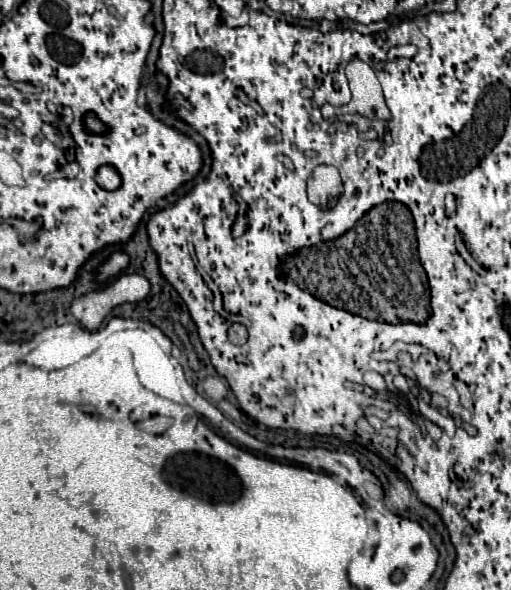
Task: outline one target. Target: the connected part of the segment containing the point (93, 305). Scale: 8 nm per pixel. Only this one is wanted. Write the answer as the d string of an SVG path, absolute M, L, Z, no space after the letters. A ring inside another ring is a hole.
M120 275L102 291L92 291L72 303L72 315L86 329L94 331L102 325L104 317L122 303L139 303L149 295L151 285L141 275Z

